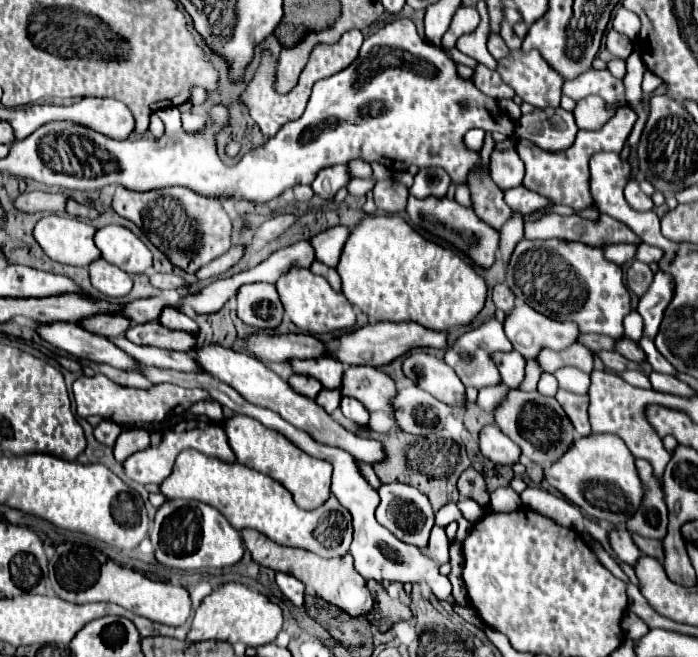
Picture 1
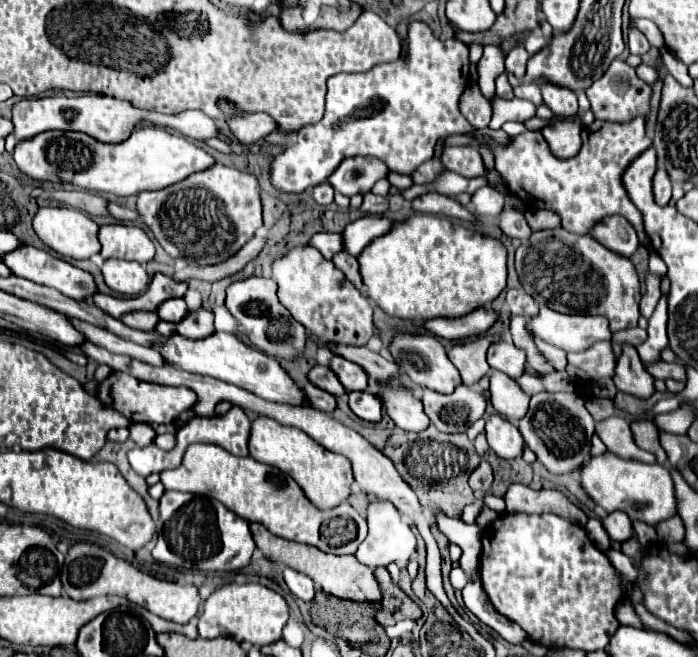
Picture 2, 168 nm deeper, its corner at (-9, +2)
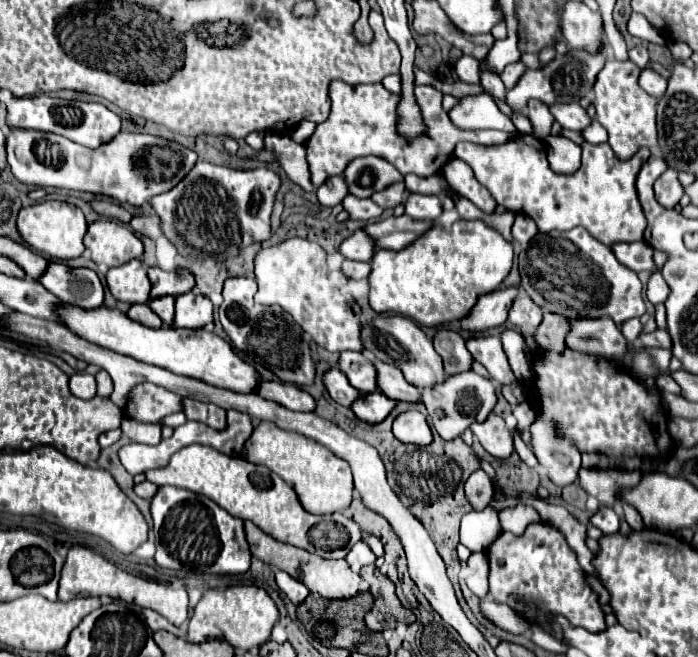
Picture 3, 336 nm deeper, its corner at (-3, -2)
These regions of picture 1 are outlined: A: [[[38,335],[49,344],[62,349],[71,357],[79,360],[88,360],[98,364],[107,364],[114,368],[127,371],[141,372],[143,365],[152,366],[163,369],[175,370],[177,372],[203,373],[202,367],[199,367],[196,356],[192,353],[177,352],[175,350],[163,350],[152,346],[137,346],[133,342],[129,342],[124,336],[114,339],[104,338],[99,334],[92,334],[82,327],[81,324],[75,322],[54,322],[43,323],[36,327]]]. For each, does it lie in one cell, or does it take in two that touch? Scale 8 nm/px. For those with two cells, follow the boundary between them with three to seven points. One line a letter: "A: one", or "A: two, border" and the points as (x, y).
A: two, border (113, 340), (116, 345), (143, 364)

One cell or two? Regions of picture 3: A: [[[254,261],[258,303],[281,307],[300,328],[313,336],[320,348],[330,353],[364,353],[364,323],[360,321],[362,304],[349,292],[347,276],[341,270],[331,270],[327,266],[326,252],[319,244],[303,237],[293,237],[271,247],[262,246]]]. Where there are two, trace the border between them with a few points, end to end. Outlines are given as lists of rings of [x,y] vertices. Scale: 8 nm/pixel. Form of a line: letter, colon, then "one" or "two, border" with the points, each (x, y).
A: one

